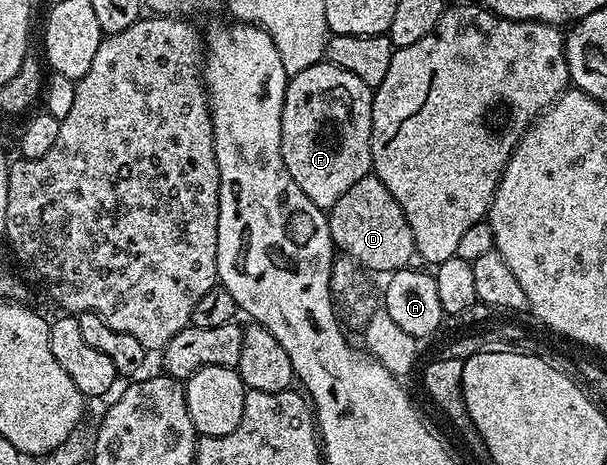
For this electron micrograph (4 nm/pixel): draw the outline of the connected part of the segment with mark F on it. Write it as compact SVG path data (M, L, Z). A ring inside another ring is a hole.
M319 63L310 66L307 70L301 70L293 74L287 80L286 94L284 95L284 111L282 112L282 154L284 155L284 167L288 167L288 175L292 175L292 179L296 179L296 187L300 187L300 191L304 191L304 195L308 195L308 199L312 199L312 203L316 203L316 207L320 207L323 211L329 211L336 203L336 199L340 199L340 195L344 195L344 191L348 191L348 187L352 187L352 183L360 183L360 179L364 179L371 172L370 136L372 135L373 102L374 94L371 86L364 84L360 79L356 79L356 75L352 75L352 71L344 71L340 67L329 63Z

